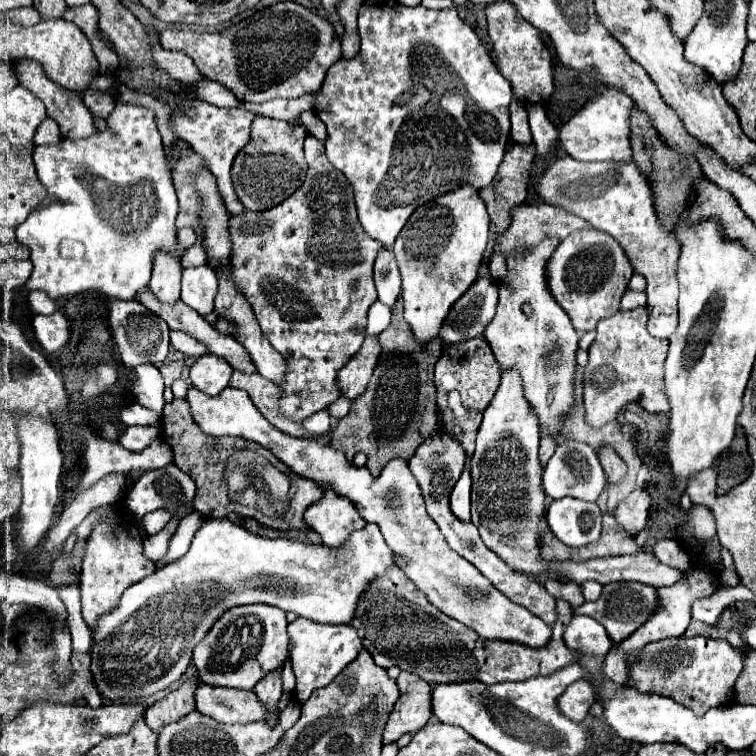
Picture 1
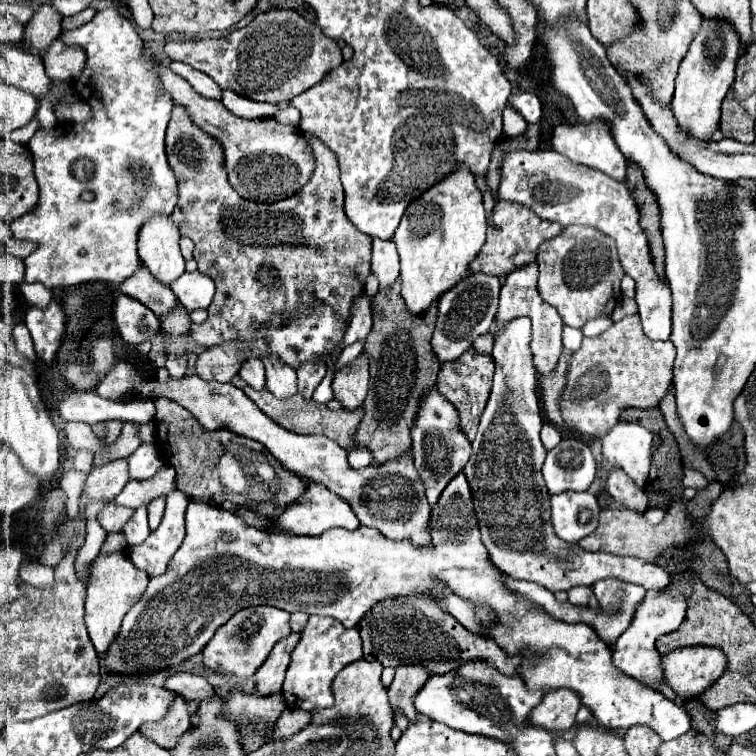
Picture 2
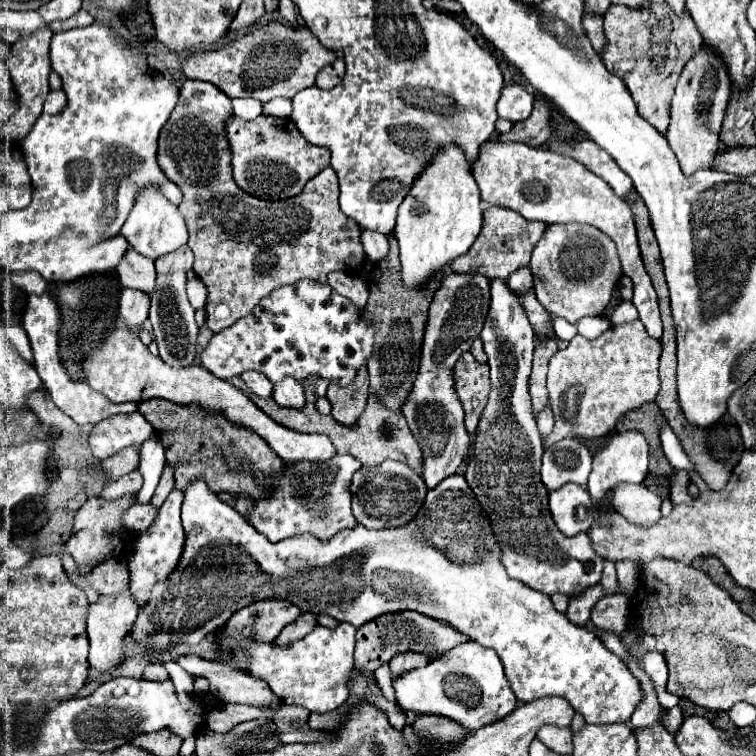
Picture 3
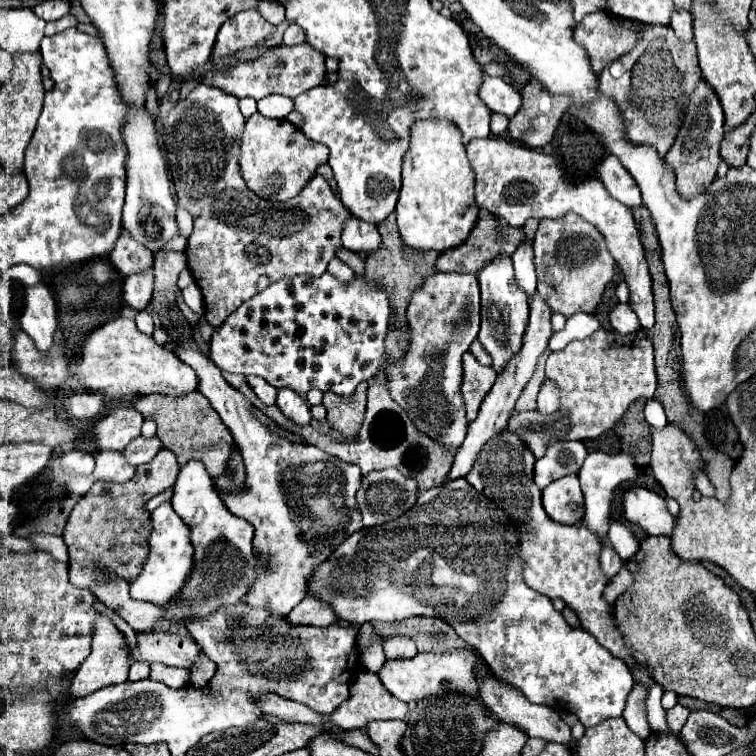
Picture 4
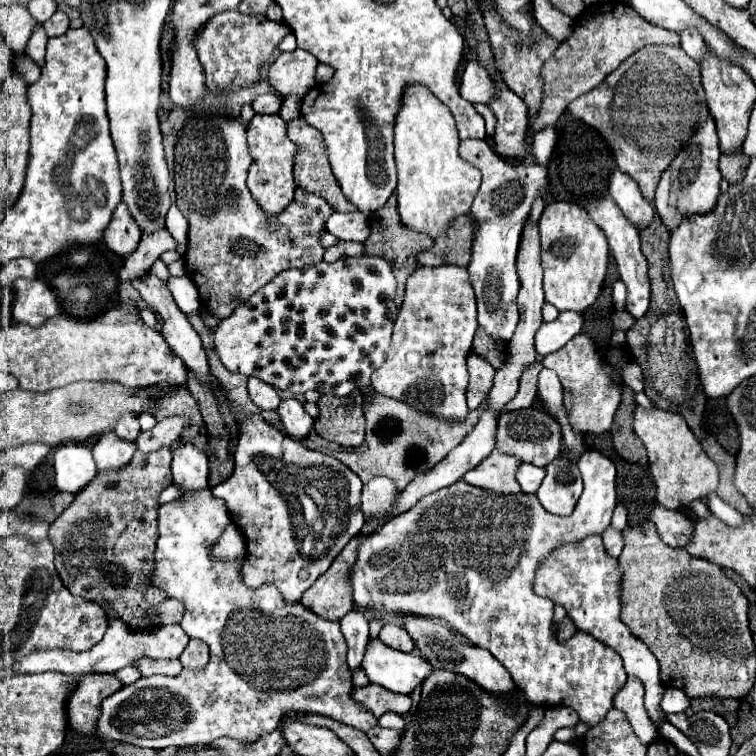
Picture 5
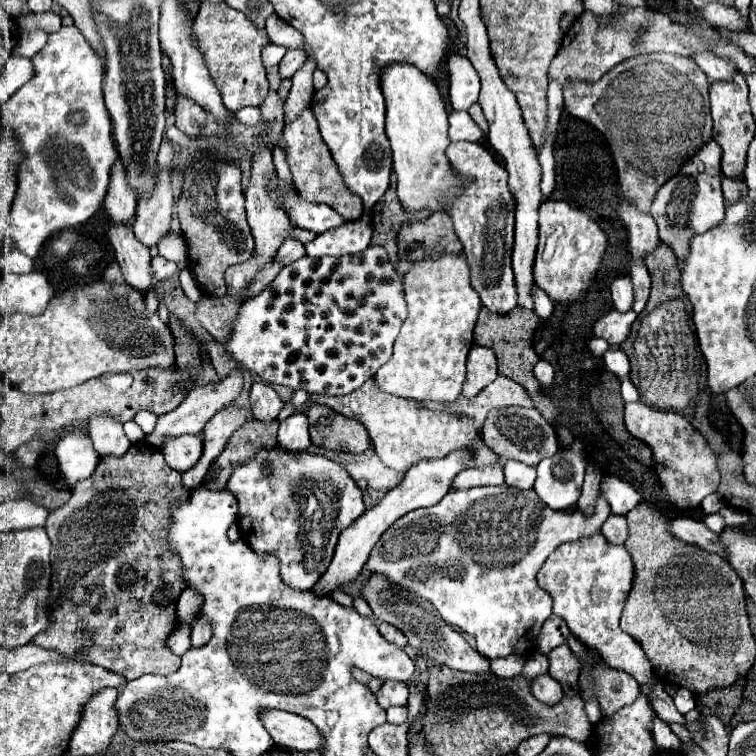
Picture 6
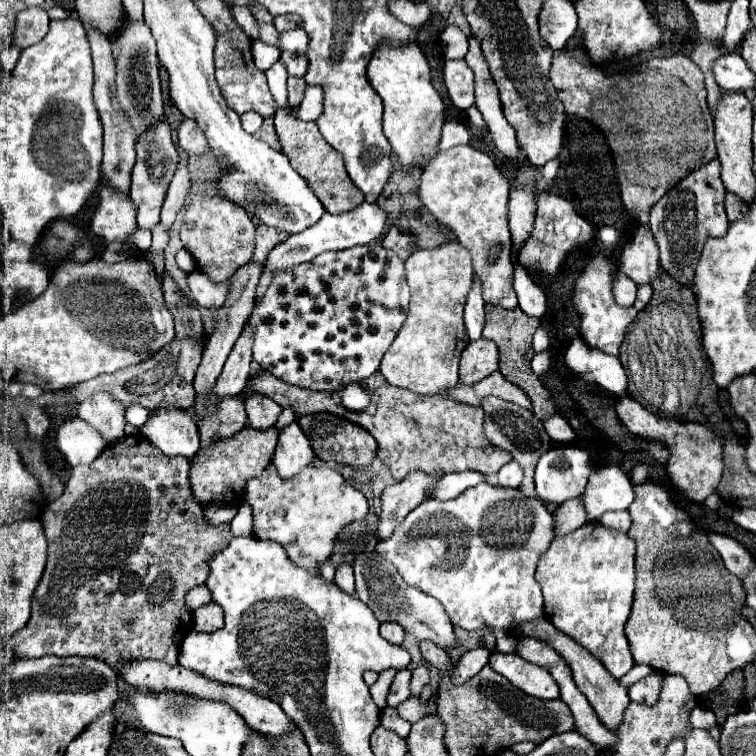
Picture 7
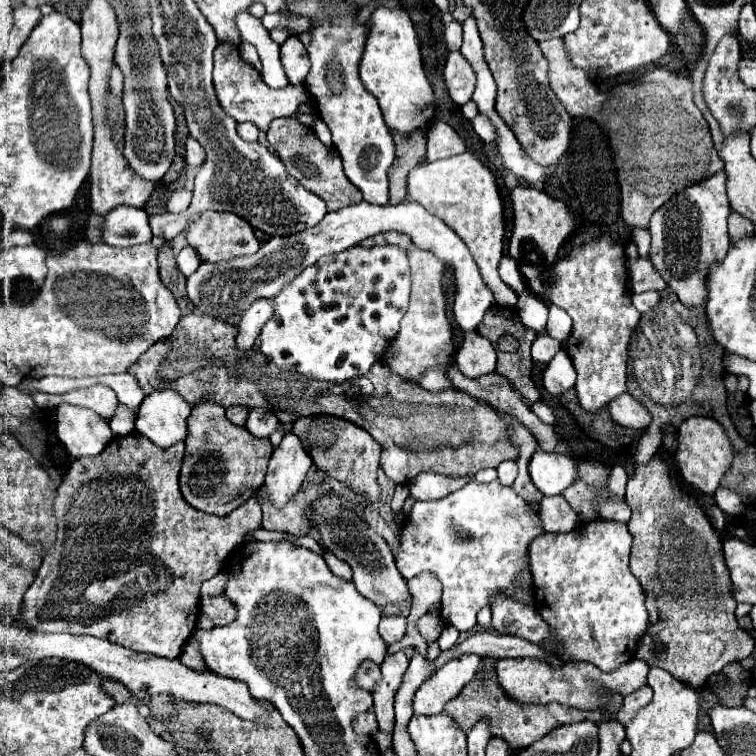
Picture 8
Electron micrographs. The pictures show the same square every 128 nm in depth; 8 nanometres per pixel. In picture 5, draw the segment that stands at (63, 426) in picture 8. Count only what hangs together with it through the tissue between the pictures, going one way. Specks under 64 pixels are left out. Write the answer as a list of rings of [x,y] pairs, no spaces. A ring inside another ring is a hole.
[[[64,444],[54,452],[56,486],[62,492],[80,492],[94,476],[96,464],[92,450],[84,444]]]

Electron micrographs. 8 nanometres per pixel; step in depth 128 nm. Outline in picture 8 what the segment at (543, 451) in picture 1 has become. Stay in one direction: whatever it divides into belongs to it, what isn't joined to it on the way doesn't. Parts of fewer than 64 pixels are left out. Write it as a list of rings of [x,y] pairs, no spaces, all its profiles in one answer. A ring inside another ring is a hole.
[[[538,336],[532,344],[532,360],[548,364],[548,360],[552,360],[560,348],[562,344],[556,342],[552,336]]]

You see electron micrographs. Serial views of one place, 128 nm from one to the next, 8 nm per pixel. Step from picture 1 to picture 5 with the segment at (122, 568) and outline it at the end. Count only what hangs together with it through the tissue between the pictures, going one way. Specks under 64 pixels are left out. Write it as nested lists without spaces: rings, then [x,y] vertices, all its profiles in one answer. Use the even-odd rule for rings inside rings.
[[[84,674],[68,698],[68,720],[78,734],[96,732],[100,702],[120,690],[122,684],[114,674]]]

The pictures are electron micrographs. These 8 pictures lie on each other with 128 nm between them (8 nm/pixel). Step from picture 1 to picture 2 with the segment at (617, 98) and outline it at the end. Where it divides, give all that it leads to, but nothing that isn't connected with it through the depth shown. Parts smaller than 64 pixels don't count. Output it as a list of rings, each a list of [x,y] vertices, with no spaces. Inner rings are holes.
[[[592,120],[588,124],[580,122],[580,124],[572,124],[572,126],[570,124],[560,124],[560,126],[554,128],[552,146],[554,146],[556,152],[568,156],[576,164],[584,164],[584,166],[602,170],[604,174],[608,174],[616,180],[626,178],[624,154],[620,152],[620,148],[616,148],[616,142],[612,140],[612,128],[608,128],[606,120]]]

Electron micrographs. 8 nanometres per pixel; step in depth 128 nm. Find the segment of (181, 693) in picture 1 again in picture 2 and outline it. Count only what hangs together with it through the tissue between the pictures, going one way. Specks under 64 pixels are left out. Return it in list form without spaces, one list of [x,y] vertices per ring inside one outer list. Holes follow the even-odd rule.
[[[176,696],[172,708],[168,708],[168,716],[160,720],[158,724],[142,724],[140,734],[154,740],[162,748],[170,750],[176,744],[176,738],[182,736],[190,728],[190,712],[186,708],[186,700],[182,696]]]

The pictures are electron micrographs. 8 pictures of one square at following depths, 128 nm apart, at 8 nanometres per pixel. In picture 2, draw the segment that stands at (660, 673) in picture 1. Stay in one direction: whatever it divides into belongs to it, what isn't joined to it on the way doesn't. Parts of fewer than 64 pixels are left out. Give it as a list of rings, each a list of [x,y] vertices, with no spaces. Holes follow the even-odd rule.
[[[698,644],[684,646],[662,656],[664,680],[674,690],[674,694],[684,702],[692,698],[700,698],[726,672],[726,668],[728,668],[728,658],[720,648],[714,648],[714,646],[698,646]]]

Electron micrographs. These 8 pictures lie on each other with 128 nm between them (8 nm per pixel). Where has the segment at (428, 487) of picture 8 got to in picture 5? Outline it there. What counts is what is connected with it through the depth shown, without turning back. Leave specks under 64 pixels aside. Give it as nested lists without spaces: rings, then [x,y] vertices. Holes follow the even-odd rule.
[[[494,448],[488,458],[484,458],[474,470],[464,474],[464,480],[472,486],[498,494],[524,494],[516,480],[516,468],[520,464],[522,462],[516,460],[516,456]]]

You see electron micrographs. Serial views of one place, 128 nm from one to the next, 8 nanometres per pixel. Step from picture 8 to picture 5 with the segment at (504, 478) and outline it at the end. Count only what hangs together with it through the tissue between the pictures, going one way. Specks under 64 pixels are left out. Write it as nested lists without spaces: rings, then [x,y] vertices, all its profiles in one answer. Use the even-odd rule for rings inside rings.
[[[522,464],[518,468],[518,474],[516,474],[518,484],[522,486],[522,490],[526,494],[534,494],[538,490],[538,486],[542,484],[544,476],[546,476],[546,468],[538,468],[538,466],[532,466],[532,464]]]

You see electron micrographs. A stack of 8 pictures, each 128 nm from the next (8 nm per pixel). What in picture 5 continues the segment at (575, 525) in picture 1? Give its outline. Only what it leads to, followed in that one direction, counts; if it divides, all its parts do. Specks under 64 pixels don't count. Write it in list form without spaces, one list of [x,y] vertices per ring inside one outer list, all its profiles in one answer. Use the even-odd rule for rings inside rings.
[[[556,458],[546,466],[546,478],[536,492],[540,504],[558,516],[568,516],[582,494],[582,476],[574,462]]]

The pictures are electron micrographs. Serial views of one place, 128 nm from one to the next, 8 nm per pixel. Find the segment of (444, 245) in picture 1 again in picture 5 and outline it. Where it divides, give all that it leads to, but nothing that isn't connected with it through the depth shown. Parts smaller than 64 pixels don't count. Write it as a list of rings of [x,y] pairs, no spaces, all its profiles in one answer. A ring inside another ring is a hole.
[[[420,84],[408,86],[404,90],[402,110],[398,112],[396,128],[394,128],[394,148],[396,148],[396,166],[398,166],[398,188],[396,188],[398,214],[400,214],[400,222],[408,230],[428,234],[432,240],[436,240],[442,234],[446,234],[450,222],[456,216],[470,214],[470,206],[478,192],[482,176],[478,168],[474,168],[472,164],[460,158],[458,144],[460,138],[452,112],[448,112],[448,108],[444,108],[444,104],[428,88]]]

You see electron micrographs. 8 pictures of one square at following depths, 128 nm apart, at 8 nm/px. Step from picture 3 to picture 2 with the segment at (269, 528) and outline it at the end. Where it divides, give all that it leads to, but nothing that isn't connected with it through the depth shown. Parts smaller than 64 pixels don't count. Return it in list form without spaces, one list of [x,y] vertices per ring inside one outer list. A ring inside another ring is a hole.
[[[354,448],[348,454],[348,462],[352,468],[364,468],[372,464],[372,454],[368,448]],[[310,482],[306,492],[284,510],[284,514],[276,520],[276,526],[284,532],[292,532],[292,534],[308,534],[308,536],[320,536],[322,532],[330,530],[330,528],[346,528],[346,530],[356,530],[360,526],[358,516],[352,512],[350,504],[346,504],[346,500],[342,500],[340,496],[336,496],[334,492],[330,492],[324,484],[318,482]]]

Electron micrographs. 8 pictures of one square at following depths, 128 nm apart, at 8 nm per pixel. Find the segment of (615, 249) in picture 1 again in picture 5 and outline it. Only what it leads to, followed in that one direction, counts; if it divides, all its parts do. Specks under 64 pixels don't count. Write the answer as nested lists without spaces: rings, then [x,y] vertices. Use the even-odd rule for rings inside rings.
[[[568,202],[548,204],[540,218],[538,230],[542,244],[546,302],[554,304],[560,312],[584,312],[596,302],[608,272],[608,242],[604,232],[580,206]]]

